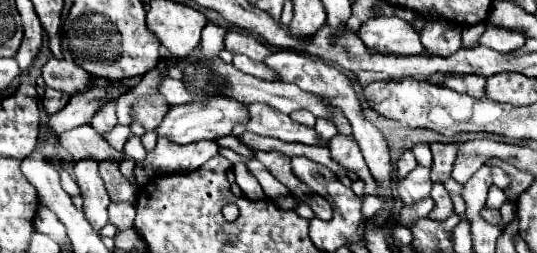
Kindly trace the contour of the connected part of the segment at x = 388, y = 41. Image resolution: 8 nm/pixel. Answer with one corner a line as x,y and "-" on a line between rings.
399,17
391,19
369,19
359,27
361,41
367,49
379,53
399,53
399,55
417,55
423,53
419,35

